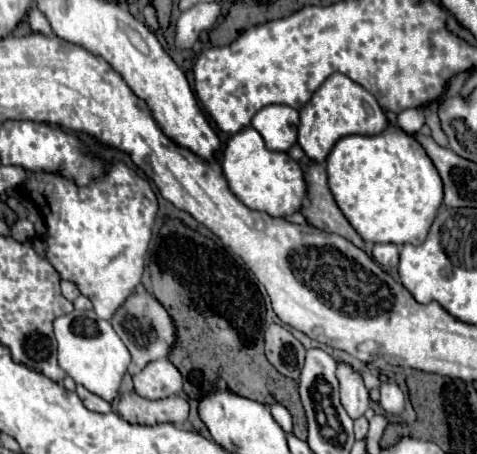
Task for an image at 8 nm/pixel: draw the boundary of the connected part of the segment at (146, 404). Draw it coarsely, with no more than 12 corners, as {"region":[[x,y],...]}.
{"region":[[131,391],[117,411],[127,423],[183,425],[181,397],[151,401]]}

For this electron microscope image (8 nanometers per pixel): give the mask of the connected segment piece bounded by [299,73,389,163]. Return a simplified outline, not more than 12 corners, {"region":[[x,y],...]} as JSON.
{"region":[[333,73],[299,111],[299,145],[325,161],[345,135],[389,127],[377,99]]}

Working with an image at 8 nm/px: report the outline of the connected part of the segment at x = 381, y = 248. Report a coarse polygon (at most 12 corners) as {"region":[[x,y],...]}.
{"region":[[373,245],[371,257],[381,267],[397,267],[397,245]]}

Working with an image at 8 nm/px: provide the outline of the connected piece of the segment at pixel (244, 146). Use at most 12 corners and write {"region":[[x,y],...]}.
{"region":[[253,127],[227,139],[221,163],[247,207],[301,209],[305,179]]}

